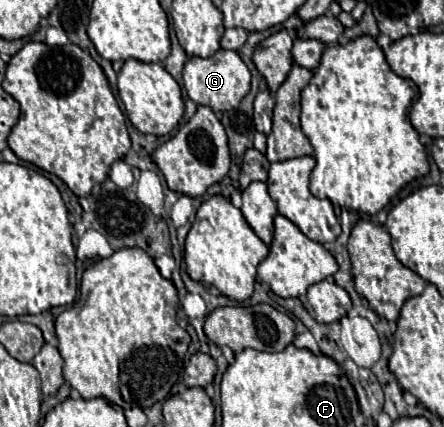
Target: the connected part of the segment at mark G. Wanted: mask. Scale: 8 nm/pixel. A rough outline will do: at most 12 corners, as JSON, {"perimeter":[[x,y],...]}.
{"perimeter":[[236,51],[190,57],[188,97],[212,111],[238,107],[250,71]]}

